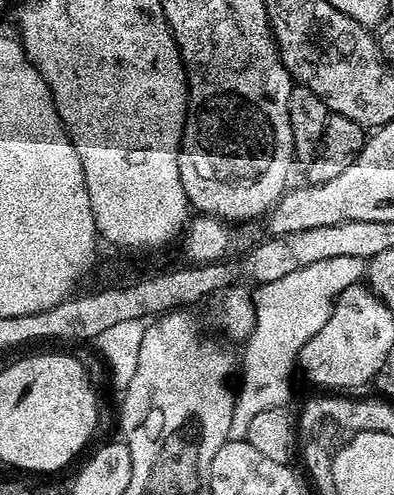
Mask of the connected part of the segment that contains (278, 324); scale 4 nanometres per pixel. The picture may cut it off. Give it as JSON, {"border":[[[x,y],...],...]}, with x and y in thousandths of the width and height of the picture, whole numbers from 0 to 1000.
{"border":[[[832,521],[797,529],[769,545],[751,545],[728,560],[657,576],[647,588],[645,659],[617,701],[614,764],[604,778],[591,816],[589,846],[581,861],[581,889],[622,887],[632,855],[668,828],[723,822],[736,804],[736,764],[751,747],[759,707],[794,675],[832,651],[848,604],[883,578],[911,572],[926,552],[926,527],[904,521]]]}

